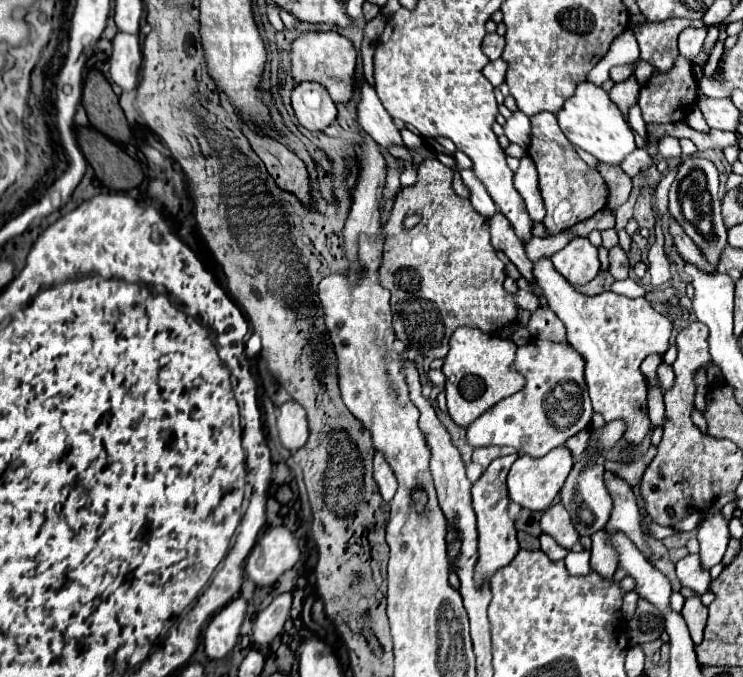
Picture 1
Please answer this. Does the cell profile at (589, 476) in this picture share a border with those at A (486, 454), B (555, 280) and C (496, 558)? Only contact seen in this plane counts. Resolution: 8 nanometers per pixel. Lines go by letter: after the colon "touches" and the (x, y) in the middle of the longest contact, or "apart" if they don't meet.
A: apart
B: touches (621, 421)
C: apart

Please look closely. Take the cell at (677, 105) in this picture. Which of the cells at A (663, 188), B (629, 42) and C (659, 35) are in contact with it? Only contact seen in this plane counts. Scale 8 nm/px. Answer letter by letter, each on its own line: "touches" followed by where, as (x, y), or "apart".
A: apart
B: apart
C: touches (672, 66)

